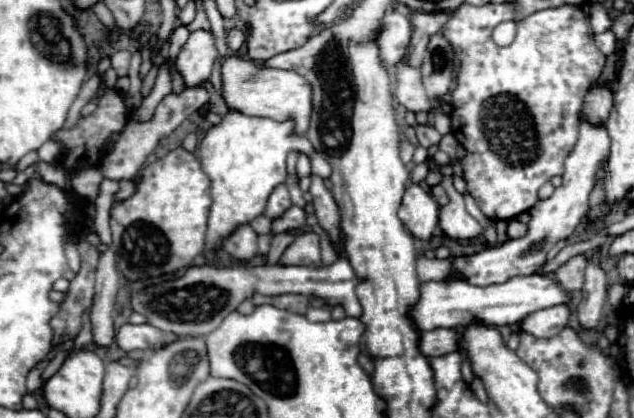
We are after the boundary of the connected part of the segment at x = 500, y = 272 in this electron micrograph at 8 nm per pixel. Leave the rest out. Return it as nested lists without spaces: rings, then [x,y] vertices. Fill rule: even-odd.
[[[581,119],[579,123],[579,141],[575,145],[575,149],[571,151],[571,155],[565,159],[565,173],[563,173],[563,185],[555,189],[555,193],[545,199],[545,201],[537,201],[537,205],[533,205],[531,213],[531,221],[527,223],[529,233],[521,239],[513,239],[503,243],[499,249],[483,249],[479,253],[473,255],[461,255],[461,257],[453,257],[451,259],[451,269],[453,273],[445,279],[445,281],[465,281],[471,285],[479,285],[479,287],[487,287],[487,285],[495,285],[495,283],[505,283],[509,277],[515,275],[529,275],[535,273],[545,257],[547,251],[561,239],[567,239],[575,233],[575,229],[579,227],[579,223],[583,221],[585,213],[589,211],[589,195],[597,185],[597,169],[601,163],[605,163],[609,159],[609,133],[605,125],[593,125],[587,119]]]

